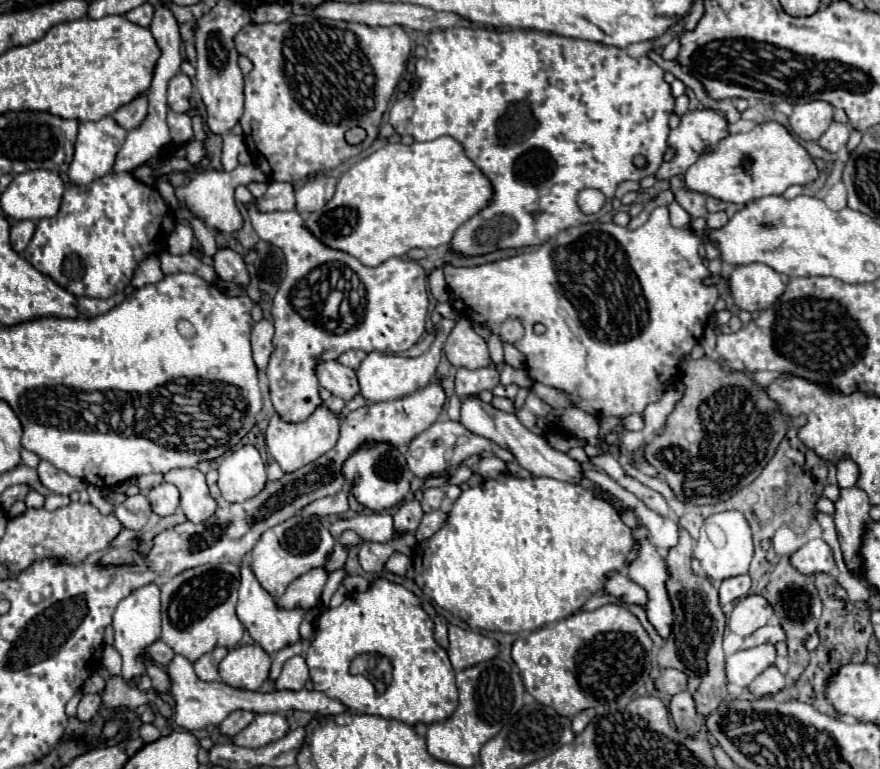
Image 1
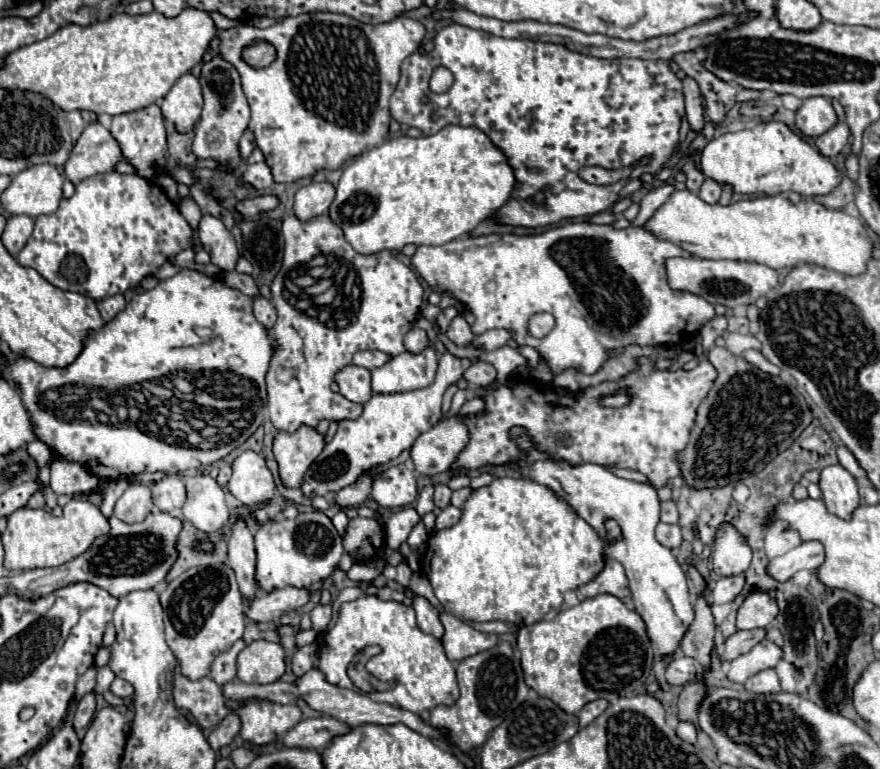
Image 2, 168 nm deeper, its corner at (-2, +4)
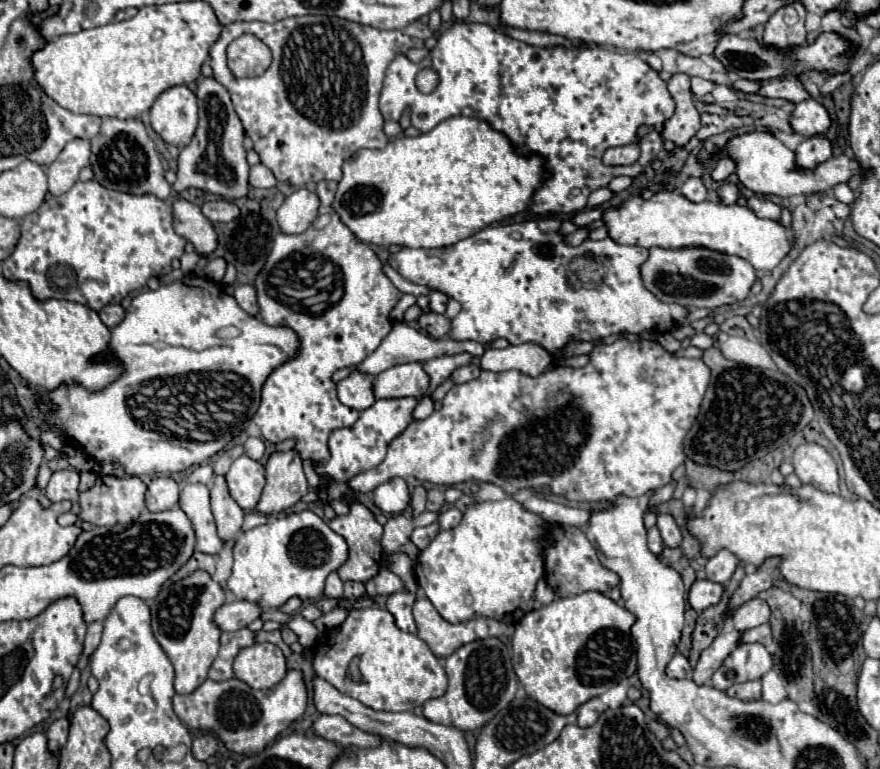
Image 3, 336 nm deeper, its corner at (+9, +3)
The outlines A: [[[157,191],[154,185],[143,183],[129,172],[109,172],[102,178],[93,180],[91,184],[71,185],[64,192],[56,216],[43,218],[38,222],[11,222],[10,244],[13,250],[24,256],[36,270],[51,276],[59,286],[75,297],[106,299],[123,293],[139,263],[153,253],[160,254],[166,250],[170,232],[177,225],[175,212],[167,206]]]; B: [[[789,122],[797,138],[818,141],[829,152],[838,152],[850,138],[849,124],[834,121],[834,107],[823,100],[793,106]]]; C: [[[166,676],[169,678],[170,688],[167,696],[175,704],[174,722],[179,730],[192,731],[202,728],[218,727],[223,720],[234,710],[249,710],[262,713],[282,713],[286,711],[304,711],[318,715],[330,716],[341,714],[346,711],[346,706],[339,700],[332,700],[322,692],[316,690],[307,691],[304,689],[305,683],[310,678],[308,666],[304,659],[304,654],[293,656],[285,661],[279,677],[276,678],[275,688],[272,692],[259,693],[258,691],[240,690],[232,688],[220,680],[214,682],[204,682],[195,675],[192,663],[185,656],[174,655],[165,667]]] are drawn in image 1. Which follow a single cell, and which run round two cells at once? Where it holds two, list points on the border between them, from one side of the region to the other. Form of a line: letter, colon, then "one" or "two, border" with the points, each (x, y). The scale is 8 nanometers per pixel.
A: two, border (37, 222), (34, 233), (22, 254)
B: two, border (834, 121), (826, 128), (818, 138), (818, 141)
C: two, border (273, 689), (288, 689), (292, 691), (303, 689)

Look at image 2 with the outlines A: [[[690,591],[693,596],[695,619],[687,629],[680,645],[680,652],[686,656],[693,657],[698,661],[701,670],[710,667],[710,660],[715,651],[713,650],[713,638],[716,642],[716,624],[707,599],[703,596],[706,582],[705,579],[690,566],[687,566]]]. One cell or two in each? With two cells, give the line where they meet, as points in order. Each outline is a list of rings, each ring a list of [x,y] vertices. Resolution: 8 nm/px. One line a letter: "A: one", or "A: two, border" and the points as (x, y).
A: one

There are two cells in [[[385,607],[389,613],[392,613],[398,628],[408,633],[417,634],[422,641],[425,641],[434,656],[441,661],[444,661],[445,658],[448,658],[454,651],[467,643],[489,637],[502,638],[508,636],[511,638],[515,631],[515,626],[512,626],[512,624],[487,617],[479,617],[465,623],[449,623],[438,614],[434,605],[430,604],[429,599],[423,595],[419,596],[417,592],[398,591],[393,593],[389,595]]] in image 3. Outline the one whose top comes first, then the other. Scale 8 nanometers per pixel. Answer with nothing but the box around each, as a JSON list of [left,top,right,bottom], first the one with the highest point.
[[386,591,419,634],[413,595,515,661]]

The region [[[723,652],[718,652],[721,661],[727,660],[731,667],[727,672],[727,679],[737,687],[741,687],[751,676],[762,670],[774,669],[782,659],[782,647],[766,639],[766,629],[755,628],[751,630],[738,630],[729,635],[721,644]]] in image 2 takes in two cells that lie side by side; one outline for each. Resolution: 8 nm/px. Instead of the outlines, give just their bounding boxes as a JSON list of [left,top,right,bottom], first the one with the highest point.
[[718,628,766,662],[727,639,782,687]]

